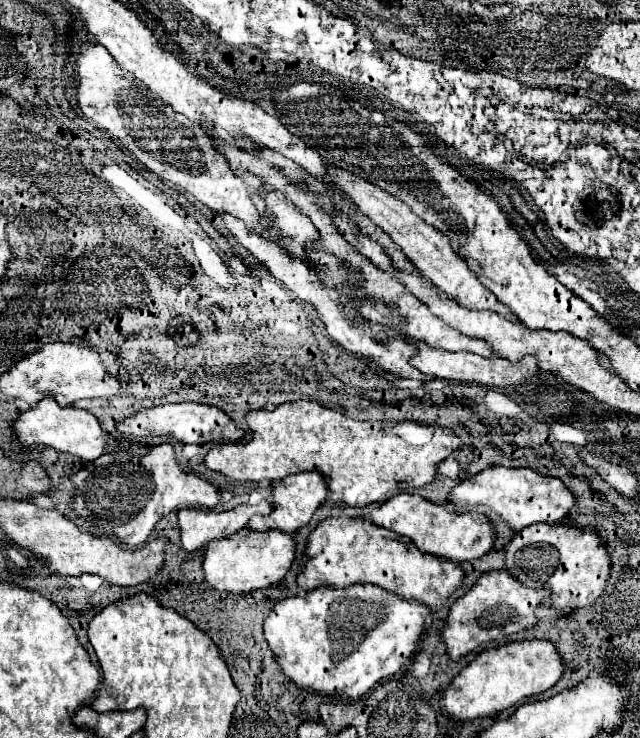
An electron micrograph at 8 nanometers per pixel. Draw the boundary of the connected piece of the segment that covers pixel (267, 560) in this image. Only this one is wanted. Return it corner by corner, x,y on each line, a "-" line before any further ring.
241,529
233,537
213,541
205,551
203,575
205,581
217,591
225,593
251,593
255,589
267,589
283,581
295,559
295,541
289,533
265,531
257,533
251,529

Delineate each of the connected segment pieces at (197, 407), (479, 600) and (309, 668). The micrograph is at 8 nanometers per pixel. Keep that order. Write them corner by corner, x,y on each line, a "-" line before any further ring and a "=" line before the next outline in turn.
173,403
173,405
161,405
161,407
151,407
151,409
141,409
135,415
127,417
121,427
117,425
117,431
121,431
127,437
149,437
151,433
163,433
163,435
177,435
177,441
183,443
195,443
203,445
209,441
239,441
245,431
239,429
237,437
237,425
217,407
211,405
201,405
201,403
=
489,571
481,575
477,583
451,605
447,619
439,627
439,637
447,647
447,655
453,661
459,661
463,655
483,643
497,641
527,627
533,627
537,623
535,609
541,601
541,591
521,587
521,583
509,577
505,571
=
351,585
347,589
319,587
317,591
313,589
277,601
265,619
263,629
279,669
291,683
295,683
299,689
311,689
329,697
347,695
347,701
355,701
379,681
395,675
401,669
409,669
425,623
431,627
429,607
399,599
397,595
375,585

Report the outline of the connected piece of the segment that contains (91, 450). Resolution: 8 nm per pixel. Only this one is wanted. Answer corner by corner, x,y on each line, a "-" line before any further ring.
45,397
33,409
19,413
19,417
13,421
11,429
23,447
47,445
55,451
75,455
81,461
93,461
93,459
101,457
103,453
109,453
111,447
117,445
117,441
99,427
99,421
89,411
75,409
75,407
61,409
57,405
57,401
53,401
53,397

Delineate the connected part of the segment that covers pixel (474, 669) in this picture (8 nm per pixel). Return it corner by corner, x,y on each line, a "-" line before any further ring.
511,641
501,647
481,651
443,691
441,711
455,721
473,721
509,709
521,699
529,699
551,689
563,673
561,657
551,641

